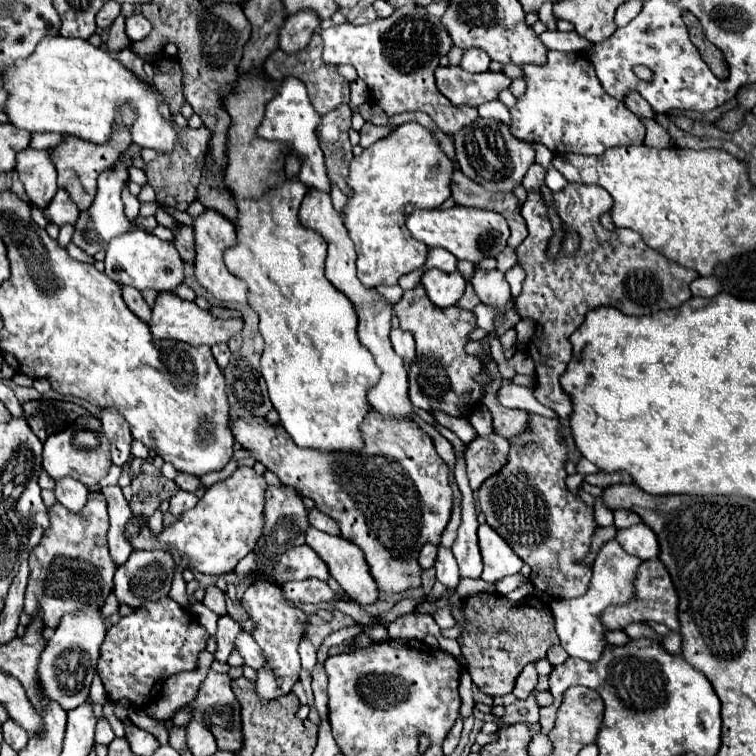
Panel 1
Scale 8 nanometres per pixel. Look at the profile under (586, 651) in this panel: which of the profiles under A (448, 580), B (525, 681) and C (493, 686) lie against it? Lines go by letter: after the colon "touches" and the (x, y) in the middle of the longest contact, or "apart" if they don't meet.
A: apart
B: apart
C: touches (554, 622)

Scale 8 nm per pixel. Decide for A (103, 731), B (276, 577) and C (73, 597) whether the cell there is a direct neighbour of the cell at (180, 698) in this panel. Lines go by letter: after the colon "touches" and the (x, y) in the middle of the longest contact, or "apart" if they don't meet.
A: apart
B: apart
C: apart

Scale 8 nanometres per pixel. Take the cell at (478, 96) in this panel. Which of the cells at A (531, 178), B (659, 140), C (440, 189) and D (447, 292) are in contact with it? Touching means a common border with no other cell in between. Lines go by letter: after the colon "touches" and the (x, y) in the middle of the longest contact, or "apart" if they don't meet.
A: apart
B: apart
C: apart
D: apart

